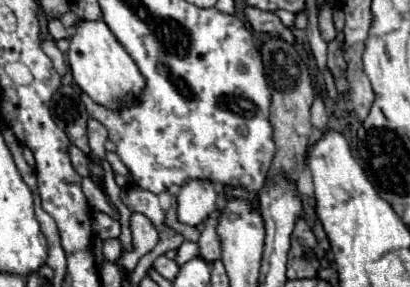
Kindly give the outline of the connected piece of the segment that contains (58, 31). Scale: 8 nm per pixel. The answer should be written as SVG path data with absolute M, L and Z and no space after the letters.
M51 18L49 20L49 34L55 38L55 40L61 40L61 38L67 38L67 28L61 24L61 20L55 20Z

